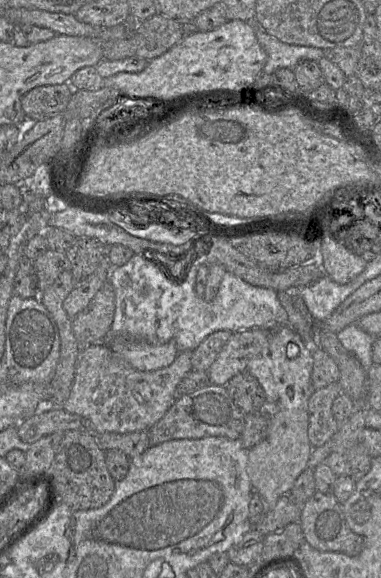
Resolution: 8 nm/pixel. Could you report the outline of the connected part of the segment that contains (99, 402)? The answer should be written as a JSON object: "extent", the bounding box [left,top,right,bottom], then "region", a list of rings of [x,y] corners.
{"extent":[61,341,193,435],"region":[[[107,341],[81,346],[70,396],[61,407],[88,420],[89,430],[96,435],[147,431],[176,400],[178,384],[192,370],[192,353],[193,350],[179,351],[171,365],[154,371],[139,371],[113,353]]]}

